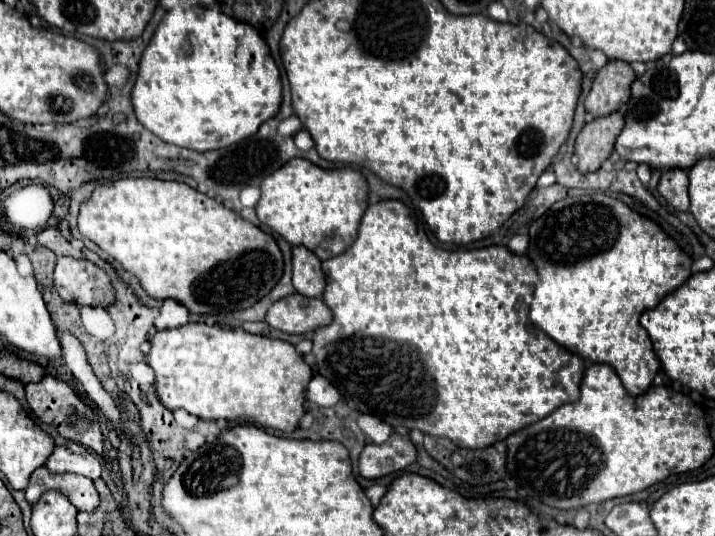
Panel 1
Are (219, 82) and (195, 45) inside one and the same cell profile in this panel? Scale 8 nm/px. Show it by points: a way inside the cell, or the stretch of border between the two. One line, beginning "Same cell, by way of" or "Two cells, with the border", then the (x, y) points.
Same cell, by way of (221, 78)

